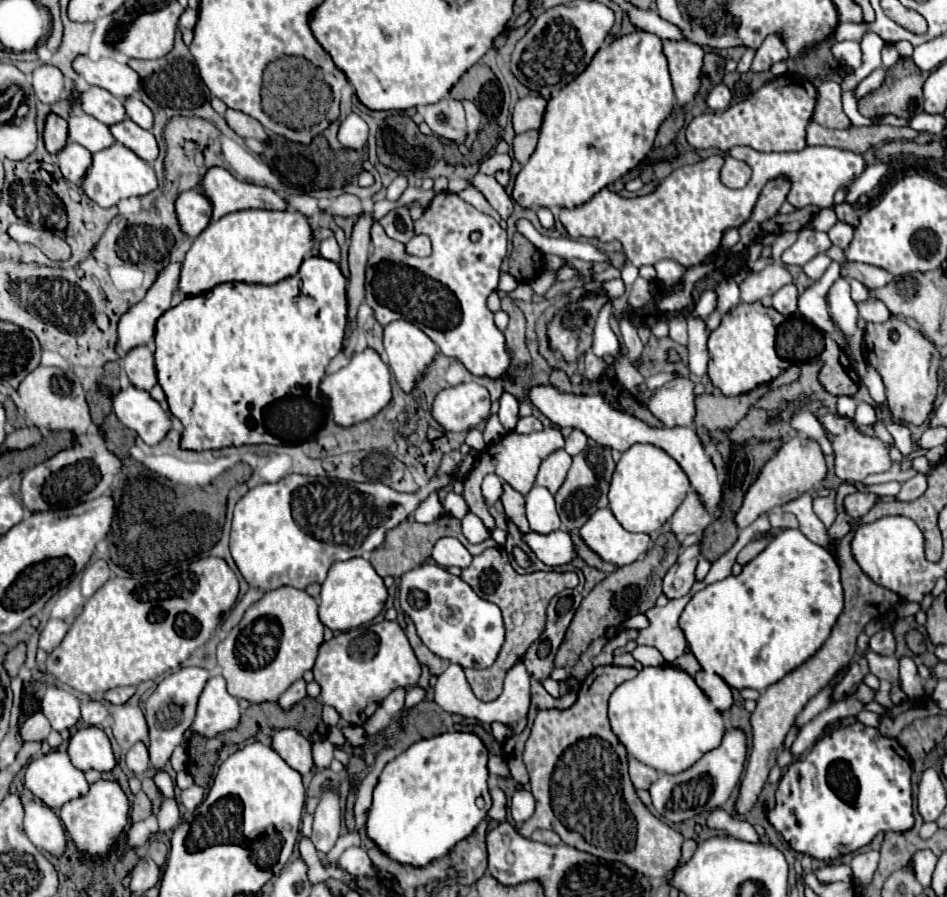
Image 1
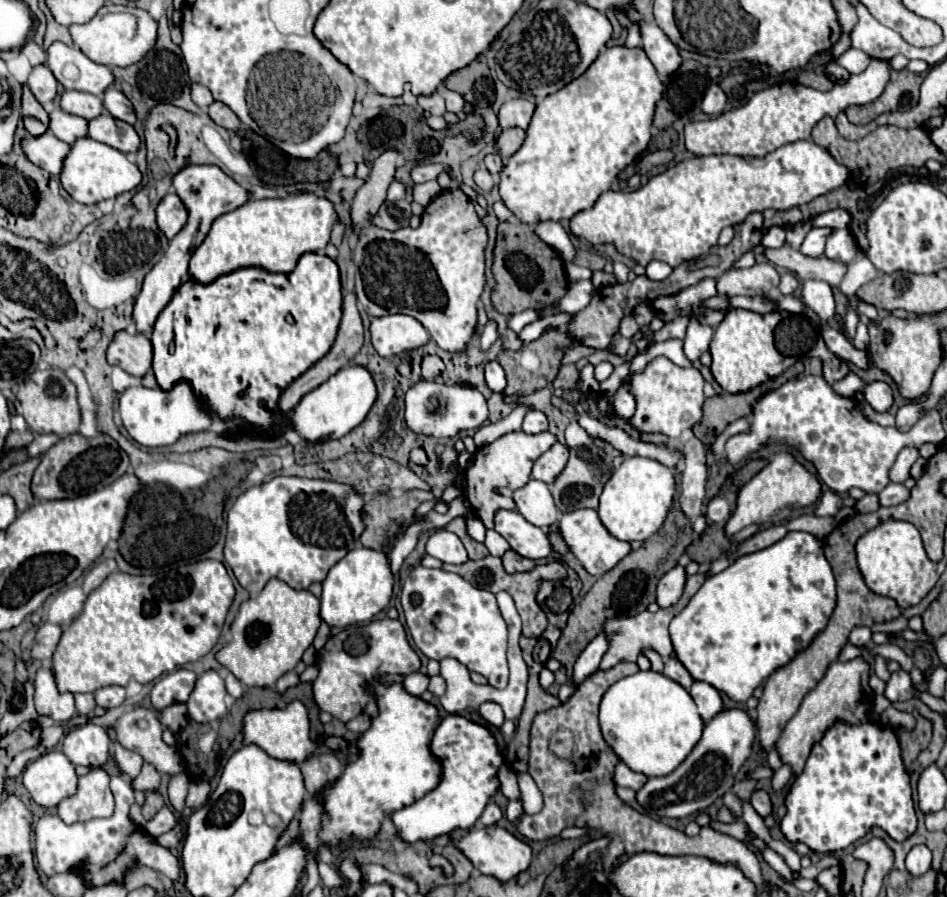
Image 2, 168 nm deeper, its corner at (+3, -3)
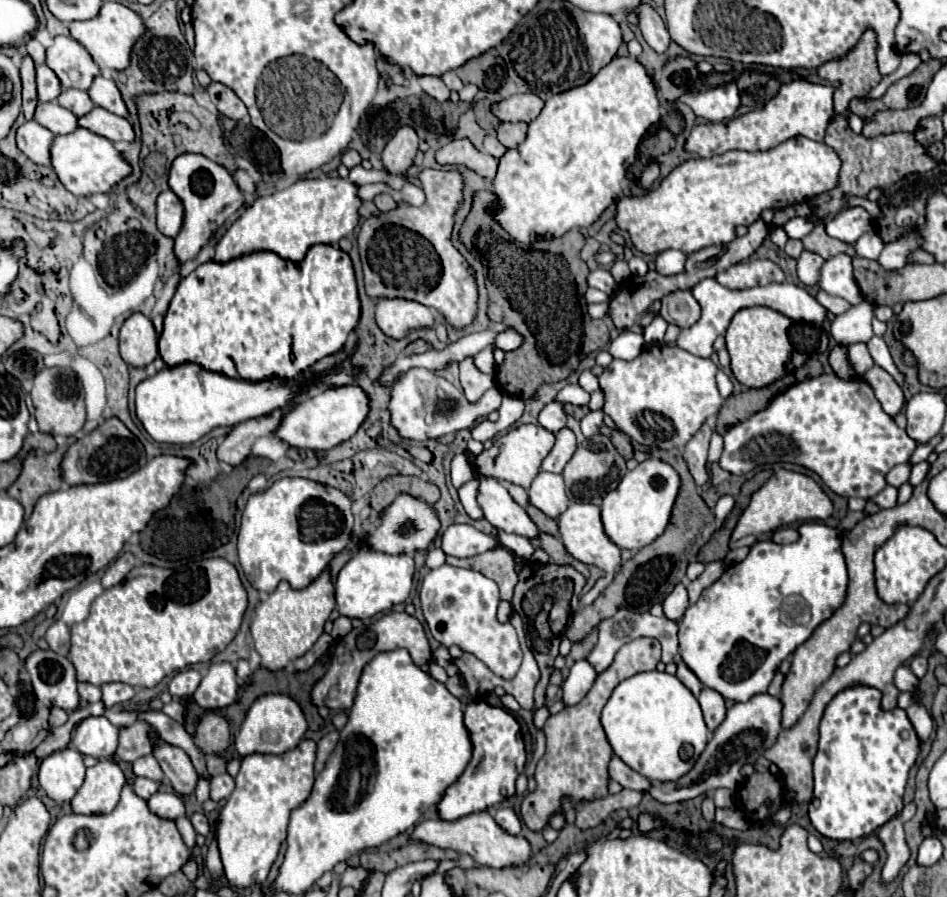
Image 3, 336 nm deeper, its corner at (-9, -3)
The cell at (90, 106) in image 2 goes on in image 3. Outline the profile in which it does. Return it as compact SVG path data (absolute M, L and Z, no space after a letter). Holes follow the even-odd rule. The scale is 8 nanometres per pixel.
M68 88L64 90L58 100L56 100L60 106L72 110L76 116L84 116L88 114L96 104L88 98L88 92L82 92L82 90L74 90L74 88Z

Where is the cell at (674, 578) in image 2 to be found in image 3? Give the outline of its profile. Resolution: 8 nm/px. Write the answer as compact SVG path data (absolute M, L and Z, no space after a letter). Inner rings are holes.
M680 582L680 584L668 594L668 598L662 602L662 606L664 606L664 614L666 614L668 618L672 618L672 620L680 620L682 614L686 612L686 608L690 606L690 604L688 604L688 592L686 592L686 586Z

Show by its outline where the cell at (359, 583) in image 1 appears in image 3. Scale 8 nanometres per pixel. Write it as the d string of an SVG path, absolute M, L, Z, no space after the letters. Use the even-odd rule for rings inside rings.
M362 546L358 554L344 564L336 580L336 608L346 618L372 618L376 614L388 612L394 604L408 598L412 590L414 559L412 554L384 554L370 546Z

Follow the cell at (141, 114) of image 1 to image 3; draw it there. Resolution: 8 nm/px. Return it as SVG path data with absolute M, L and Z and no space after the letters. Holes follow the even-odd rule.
M98 76L94 80L94 84L90 86L88 94L90 94L90 98L96 106L106 108L108 112L118 114L122 118L128 118L128 108L126 108L124 100L122 100L122 94L120 94L120 90L118 90L118 86L112 78Z

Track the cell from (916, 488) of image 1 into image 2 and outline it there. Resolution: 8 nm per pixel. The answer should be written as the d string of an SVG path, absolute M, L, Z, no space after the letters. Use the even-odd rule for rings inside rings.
M888 484L880 494L880 506L896 506L900 502L904 502L904 498L908 498L908 488L904 488L904 484Z

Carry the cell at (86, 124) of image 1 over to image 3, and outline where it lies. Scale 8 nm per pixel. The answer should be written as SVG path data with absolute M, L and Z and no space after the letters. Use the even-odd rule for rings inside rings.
M58 102L38 104L34 120L40 122L50 132L54 132L56 136L72 134L72 130L78 128L78 116L72 114L70 110L64 110Z

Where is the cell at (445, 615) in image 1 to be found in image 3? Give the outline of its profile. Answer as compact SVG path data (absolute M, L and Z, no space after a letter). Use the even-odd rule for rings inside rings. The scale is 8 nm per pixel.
M444 564L424 576L420 588L420 602L430 634L442 646L458 646L462 652L474 654L500 678L512 680L516 676L522 662L522 650L514 626L510 622L498 622L496 612L500 596L496 582L476 570L464 570Z

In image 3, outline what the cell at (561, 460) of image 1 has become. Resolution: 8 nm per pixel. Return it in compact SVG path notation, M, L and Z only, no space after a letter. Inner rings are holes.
M562 428L560 432L556 432L556 444L554 444L552 452L544 458L542 470L562 474L564 466L570 462L574 452L576 452L576 436L572 430Z

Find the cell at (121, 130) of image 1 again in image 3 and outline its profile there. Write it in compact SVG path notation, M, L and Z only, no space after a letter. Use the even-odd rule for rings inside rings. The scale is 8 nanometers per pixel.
M96 106L92 112L88 112L86 116L78 118L78 126L92 130L98 136L104 136L112 142L134 142L134 128L130 126L130 122L126 118L120 118L100 106Z

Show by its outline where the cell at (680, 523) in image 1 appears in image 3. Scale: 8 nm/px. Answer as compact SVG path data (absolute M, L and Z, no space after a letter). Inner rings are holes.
M704 424L684 448L684 458L688 462L690 474L694 476L698 488L702 488L706 482L710 482L710 472L708 472L708 442L710 442L710 436L712 436L712 430L710 430L708 424Z

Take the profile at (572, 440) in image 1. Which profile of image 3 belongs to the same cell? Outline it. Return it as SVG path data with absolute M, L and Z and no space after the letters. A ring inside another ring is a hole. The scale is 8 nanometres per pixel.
M598 410L596 412L590 412L590 414L586 414L584 418L582 418L582 434L586 436L586 438L592 438L592 434L596 434L598 432L598 428L600 428L600 424L602 424L602 418L604 418L604 412L602 410Z

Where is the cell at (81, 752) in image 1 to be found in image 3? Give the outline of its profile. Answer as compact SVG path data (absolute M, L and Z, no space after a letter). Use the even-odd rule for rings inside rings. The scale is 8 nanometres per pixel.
M90 716L76 726L72 744L80 754L94 756L96 760L108 760L114 756L118 746L118 728L104 716Z

